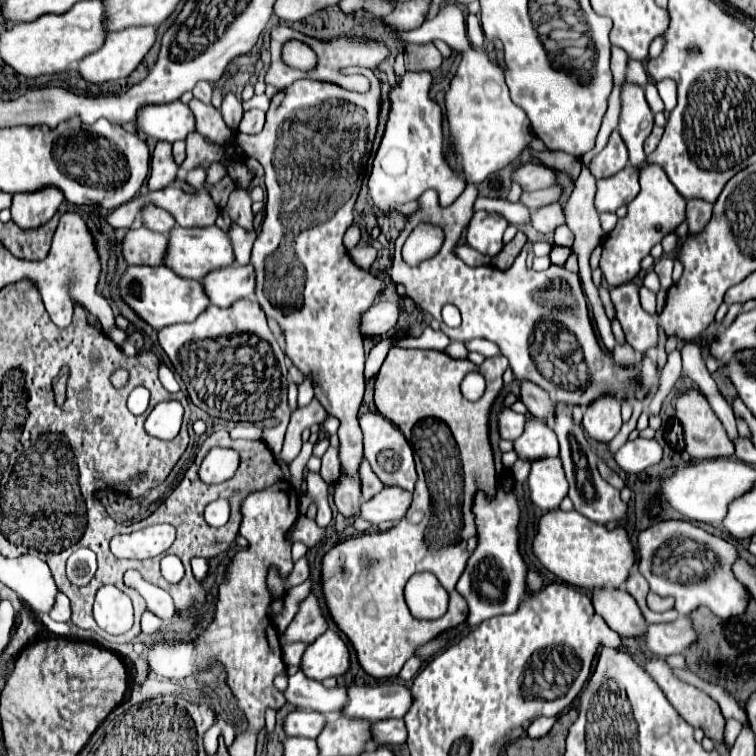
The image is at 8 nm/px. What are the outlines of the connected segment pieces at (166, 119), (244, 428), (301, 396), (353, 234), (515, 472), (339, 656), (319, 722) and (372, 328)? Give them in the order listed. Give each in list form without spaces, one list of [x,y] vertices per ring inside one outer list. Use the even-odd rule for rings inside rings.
[[[174,101],[168,105],[148,105],[148,107],[140,109],[138,125],[148,137],[156,137],[158,141],[168,141],[168,143],[184,141],[188,137],[188,133],[196,131],[196,119],[190,113],[190,107],[180,103],[180,101]]]
[[[238,422],[235,427],[229,432],[230,437],[236,439],[246,440],[261,440],[263,432],[263,422],[250,423],[250,422]]]
[[[306,377],[302,385],[298,385],[298,405],[304,407],[314,399],[314,381],[312,377]]]
[[[352,225],[352,227],[346,231],[346,235],[344,235],[344,245],[346,245],[346,249],[350,251],[350,249],[354,249],[358,243],[360,243],[360,229],[358,229],[356,225]]]
[[[518,459],[512,468],[510,469],[510,472],[513,476],[513,479],[516,481],[516,483],[524,483],[527,480],[527,477],[529,475],[531,468],[531,462]]]
[[[328,629],[322,637],[308,645],[302,657],[302,671],[316,681],[326,677],[340,677],[350,669],[350,649],[340,633]]]
[[[294,711],[286,717],[284,731],[288,737],[308,737],[316,739],[322,733],[322,725],[326,723],[322,713],[314,711]]]
[[[390,301],[374,303],[362,315],[360,333],[362,335],[386,335],[390,329],[396,327],[400,315],[402,315],[402,309],[396,303],[390,303]]]

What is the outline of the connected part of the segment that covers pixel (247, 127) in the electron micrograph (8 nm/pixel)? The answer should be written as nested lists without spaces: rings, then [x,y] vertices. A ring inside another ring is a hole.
[[[250,109],[250,111],[244,113],[240,131],[242,133],[260,133],[262,125],[264,125],[264,113],[258,111],[258,109]]]

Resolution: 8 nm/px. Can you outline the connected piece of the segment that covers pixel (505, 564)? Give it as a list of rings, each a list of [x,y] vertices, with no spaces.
[[[506,471],[500,473],[496,483],[496,495],[490,497],[484,489],[478,489],[474,495],[474,523],[476,523],[476,539],[478,545],[470,553],[466,569],[456,585],[458,593],[468,603],[468,627],[476,627],[482,621],[518,611],[520,603],[532,595],[526,583],[528,565],[520,553],[520,505],[514,493],[514,481],[506,477]]]

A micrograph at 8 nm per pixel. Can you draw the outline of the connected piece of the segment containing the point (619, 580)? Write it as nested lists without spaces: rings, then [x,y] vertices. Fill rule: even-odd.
[[[550,511],[538,523],[538,533],[534,537],[534,553],[540,563],[552,571],[560,581],[580,587],[584,591],[626,585],[632,567],[636,565],[636,547],[632,545],[624,527],[606,529],[604,525],[592,523],[588,517],[576,511]]]

